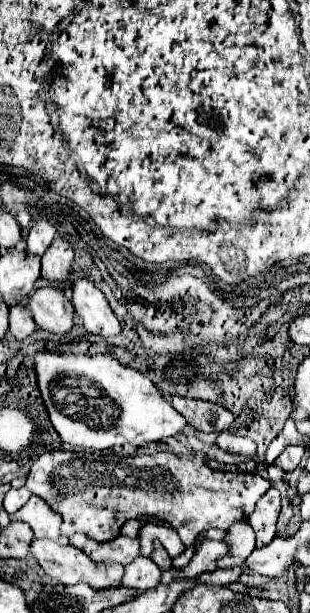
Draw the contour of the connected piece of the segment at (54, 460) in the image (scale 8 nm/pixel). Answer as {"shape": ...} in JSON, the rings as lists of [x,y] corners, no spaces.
{"shape":[[[49,451],[43,453],[31,467],[25,485],[33,495],[39,495],[53,511],[63,517],[61,535],[71,537],[77,531],[95,541],[107,541],[107,527],[113,527],[115,521],[111,511],[119,511],[121,519],[135,519],[137,515],[157,515],[159,519],[169,521],[179,533],[185,547],[191,547],[195,537],[205,529],[223,529],[229,531],[233,523],[249,521],[255,511],[257,501],[267,493],[267,479],[259,473],[227,473],[211,471],[201,457],[181,459],[173,453],[155,453],[155,455],[137,455],[137,457],[117,457],[117,455],[97,455],[85,451]]]}

